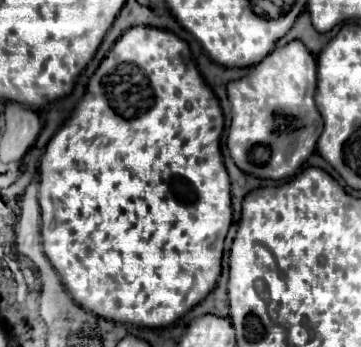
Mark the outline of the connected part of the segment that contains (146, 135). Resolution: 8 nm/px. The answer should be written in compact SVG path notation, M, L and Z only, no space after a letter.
M134 26L126 30L102 60L87 86L84 98L78 102L73 114L52 136L46 146L46 152L40 160L40 194L38 202L42 208L42 242L44 254L56 268L66 290L74 300L90 310L92 314L124 324L164 328L174 324L180 316L190 312L206 294L216 286L220 276L220 260L224 238L232 224L232 206L230 206L230 180L220 154L220 136L224 130L224 116L211 88L200 78L200 72L192 60L190 48L176 34L152 26Z

